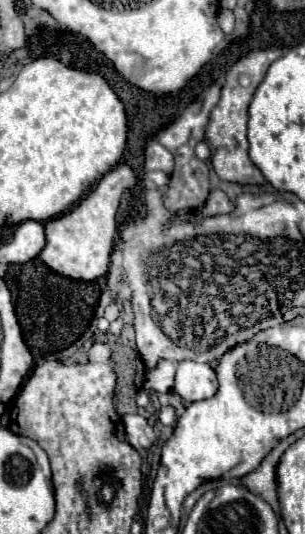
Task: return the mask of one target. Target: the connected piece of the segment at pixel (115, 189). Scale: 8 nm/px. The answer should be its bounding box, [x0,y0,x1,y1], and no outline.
[39,164,135,280]

